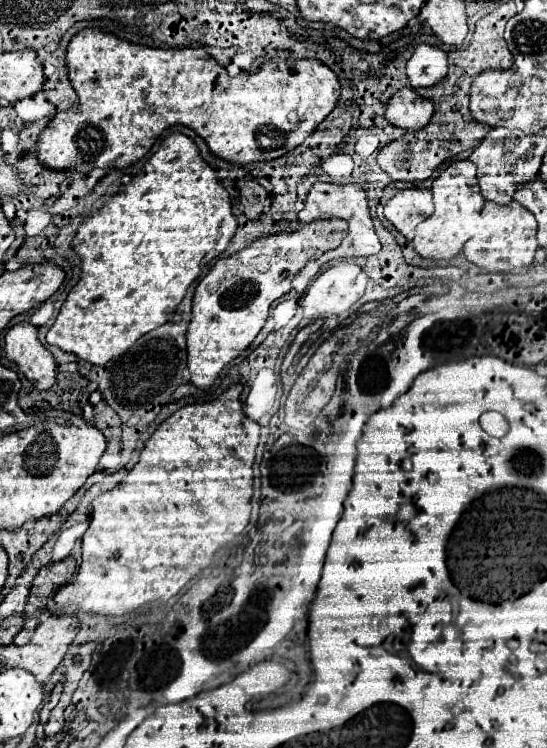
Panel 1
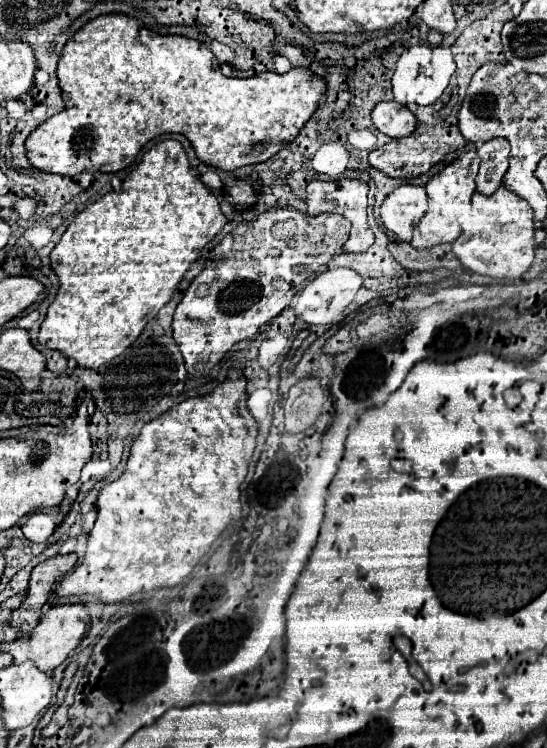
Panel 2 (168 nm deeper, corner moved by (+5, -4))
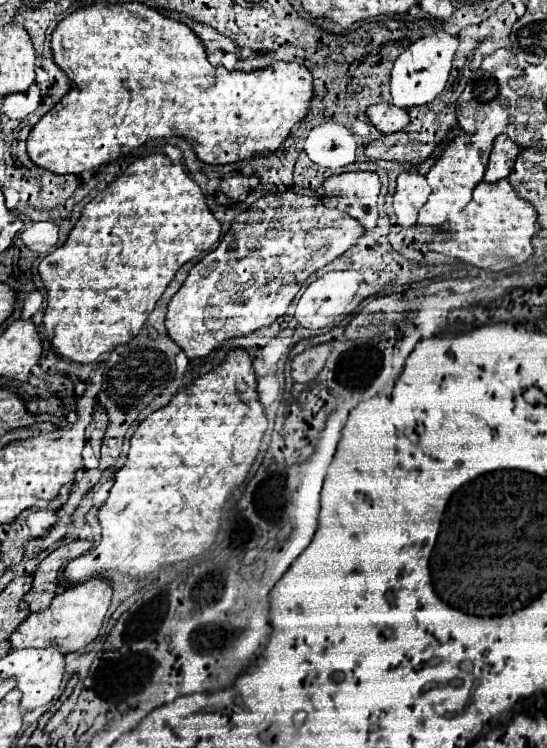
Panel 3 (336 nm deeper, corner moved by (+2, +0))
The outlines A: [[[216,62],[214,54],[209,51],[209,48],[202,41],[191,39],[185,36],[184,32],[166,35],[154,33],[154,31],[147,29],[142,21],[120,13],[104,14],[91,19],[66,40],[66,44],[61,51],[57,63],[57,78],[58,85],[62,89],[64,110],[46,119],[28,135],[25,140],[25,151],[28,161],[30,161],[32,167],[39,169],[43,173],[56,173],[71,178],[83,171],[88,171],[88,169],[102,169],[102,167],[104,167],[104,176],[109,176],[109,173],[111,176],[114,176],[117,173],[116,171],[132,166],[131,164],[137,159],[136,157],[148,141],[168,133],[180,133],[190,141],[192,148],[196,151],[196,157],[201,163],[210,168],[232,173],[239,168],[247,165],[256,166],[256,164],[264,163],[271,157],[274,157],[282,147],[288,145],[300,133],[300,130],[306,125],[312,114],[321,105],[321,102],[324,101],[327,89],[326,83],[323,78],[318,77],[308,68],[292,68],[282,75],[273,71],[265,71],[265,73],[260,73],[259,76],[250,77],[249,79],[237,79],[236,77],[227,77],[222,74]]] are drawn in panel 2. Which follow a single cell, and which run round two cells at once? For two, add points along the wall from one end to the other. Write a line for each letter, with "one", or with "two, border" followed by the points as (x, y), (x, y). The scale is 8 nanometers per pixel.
A: one

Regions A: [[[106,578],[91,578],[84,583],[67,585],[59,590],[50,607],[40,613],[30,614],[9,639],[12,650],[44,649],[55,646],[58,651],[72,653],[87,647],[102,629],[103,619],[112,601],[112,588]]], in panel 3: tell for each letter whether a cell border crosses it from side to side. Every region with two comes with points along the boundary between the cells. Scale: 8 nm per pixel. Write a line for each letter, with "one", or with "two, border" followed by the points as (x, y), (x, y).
A: one

